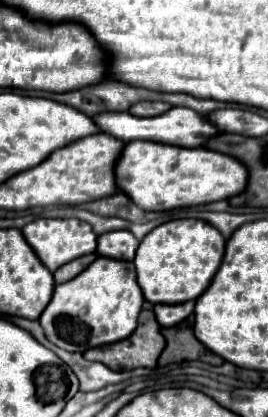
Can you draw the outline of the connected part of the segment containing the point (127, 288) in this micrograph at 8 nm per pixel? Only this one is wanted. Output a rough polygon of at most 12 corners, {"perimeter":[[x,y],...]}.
{"perimeter":[[98,256],[54,286],[40,324],[84,352],[128,338],[134,262]]}

